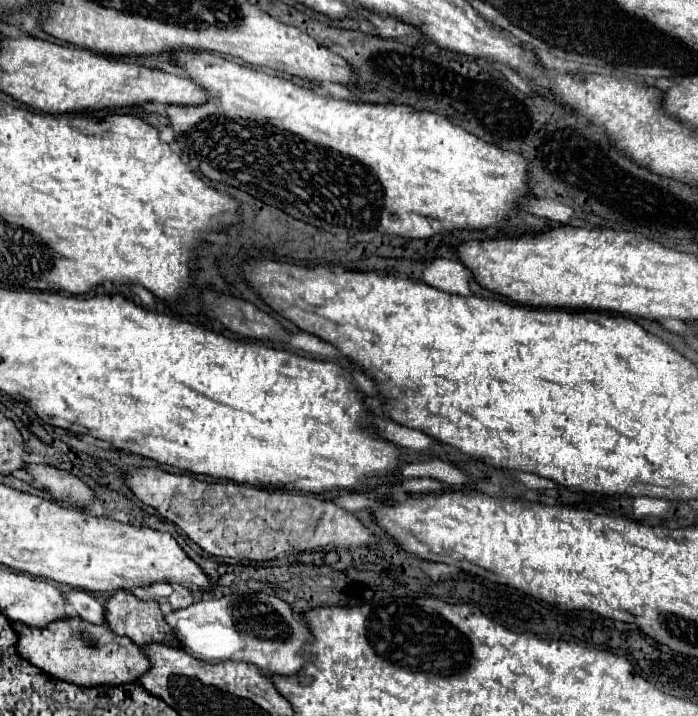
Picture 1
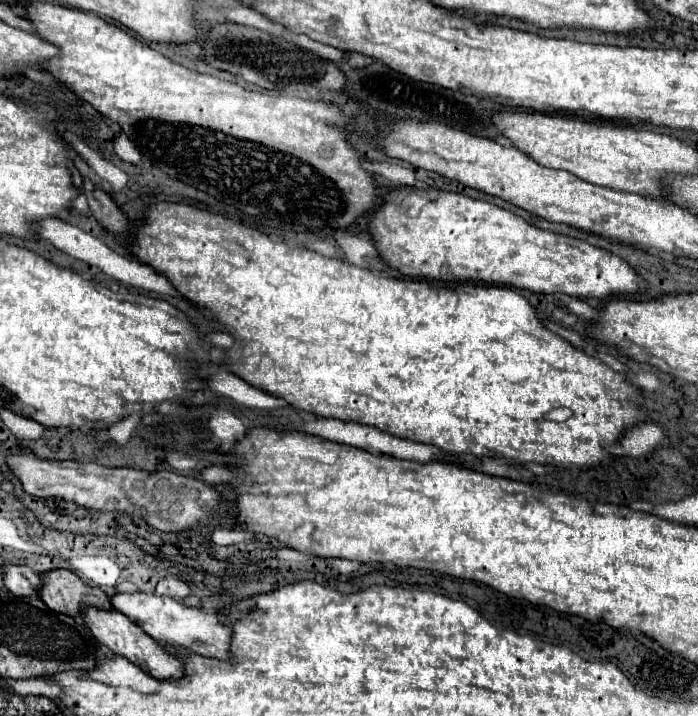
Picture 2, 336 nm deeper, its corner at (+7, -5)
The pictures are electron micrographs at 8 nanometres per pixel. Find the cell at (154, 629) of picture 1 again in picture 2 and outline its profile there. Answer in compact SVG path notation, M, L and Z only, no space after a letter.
M68 569L46 571L38 595L52 611L66 613L72 617L80 615L84 603L100 609L112 609L110 597L102 589L86 585L76 573Z

